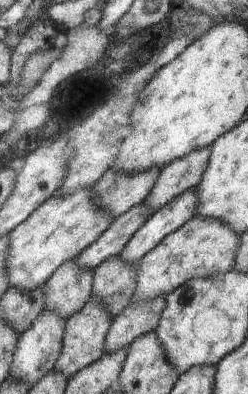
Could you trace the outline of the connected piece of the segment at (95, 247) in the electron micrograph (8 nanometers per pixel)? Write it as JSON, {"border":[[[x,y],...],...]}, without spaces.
{"border":[[[144,200],[128,212],[118,215],[108,230],[88,249],[85,249],[80,256],[76,257],[74,262],[79,267],[88,267],[94,270],[104,260],[108,260],[114,255],[120,255],[122,249],[132,240],[137,230],[154,213],[155,210]]]}

